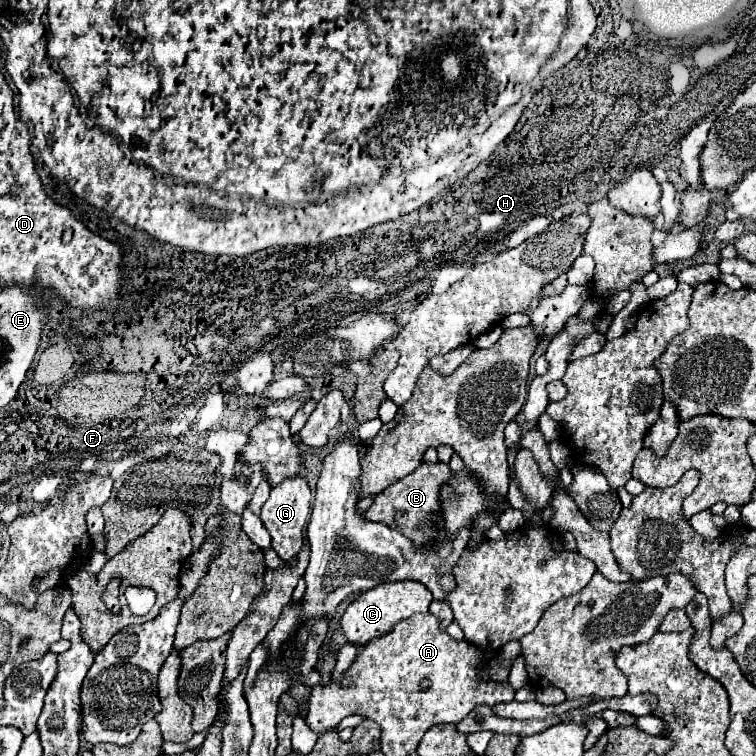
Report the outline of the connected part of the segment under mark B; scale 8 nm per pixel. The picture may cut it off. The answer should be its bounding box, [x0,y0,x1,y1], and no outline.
[365,462,451,548]

